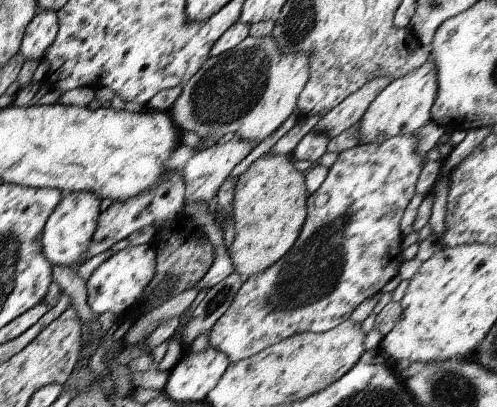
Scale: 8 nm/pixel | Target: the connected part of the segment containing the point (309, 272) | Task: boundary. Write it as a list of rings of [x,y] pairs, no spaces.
[[[412,132],[411,134],[398,134],[398,136],[388,138],[388,140],[382,143],[359,143],[354,147],[340,152],[336,162],[329,168],[328,175],[324,182],[322,182],[322,186],[308,197],[308,214],[300,236],[298,236],[298,240],[296,240],[296,244],[288,250],[288,254],[284,254],[284,256],[282,256],[274,266],[268,268],[266,272],[260,272],[260,274],[256,274],[256,276],[247,278],[244,285],[234,296],[234,300],[232,300],[227,313],[212,326],[209,332],[210,346],[216,348],[218,352],[226,354],[230,362],[238,362],[250,358],[250,356],[254,356],[262,352],[262,350],[274,346],[274,344],[286,338],[290,338],[293,335],[308,331],[312,333],[324,333],[334,329],[336,326],[342,324],[342,322],[351,319],[352,312],[354,312],[364,300],[381,292],[382,288],[399,274],[399,268],[403,263],[402,242],[404,236],[402,232],[400,232],[400,222],[406,207],[410,204],[415,195],[418,178],[422,172],[422,168],[424,168],[424,160],[426,160],[426,154],[422,156],[418,150],[420,150],[420,148],[418,148],[418,136]]]

